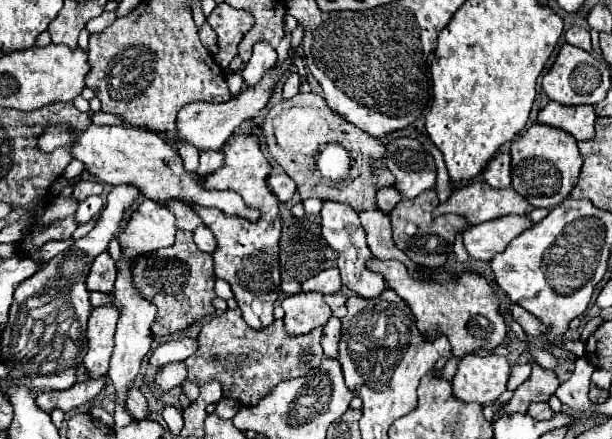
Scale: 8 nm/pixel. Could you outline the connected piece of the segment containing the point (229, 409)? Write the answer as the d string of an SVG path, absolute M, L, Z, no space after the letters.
M222 398L220 402L218 402L218 406L216 406L216 414L220 416L220 418L234 418L236 416L236 412L238 412L238 402L236 400L230 400L230 398Z

